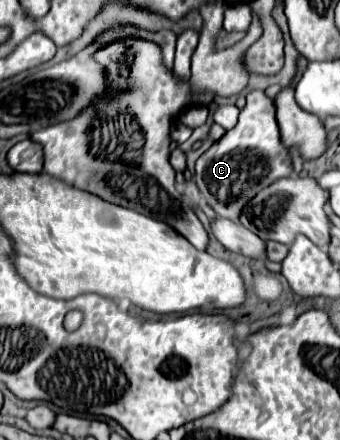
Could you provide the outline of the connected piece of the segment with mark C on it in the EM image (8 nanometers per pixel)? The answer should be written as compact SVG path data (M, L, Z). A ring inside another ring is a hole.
M252 89L246 95L246 105L240 111L236 127L226 131L220 141L200 155L196 161L196 185L216 215L236 221L242 207L264 187L276 179L288 177L292 169L290 155L280 141L280 131L274 119L274 101L262 89ZM254 151L254 169L252 169Z

